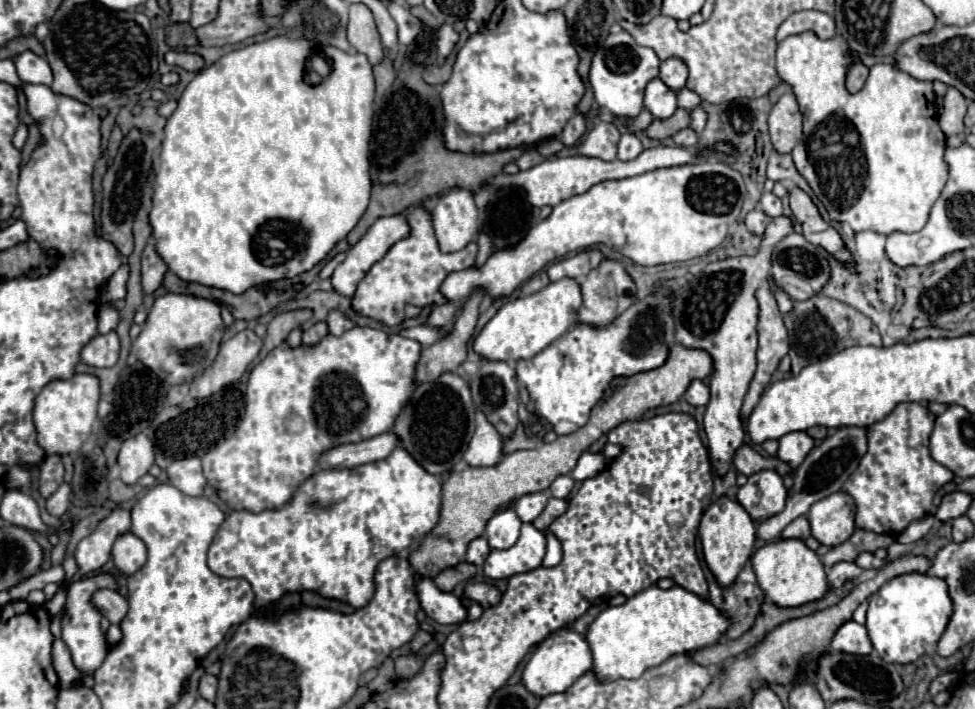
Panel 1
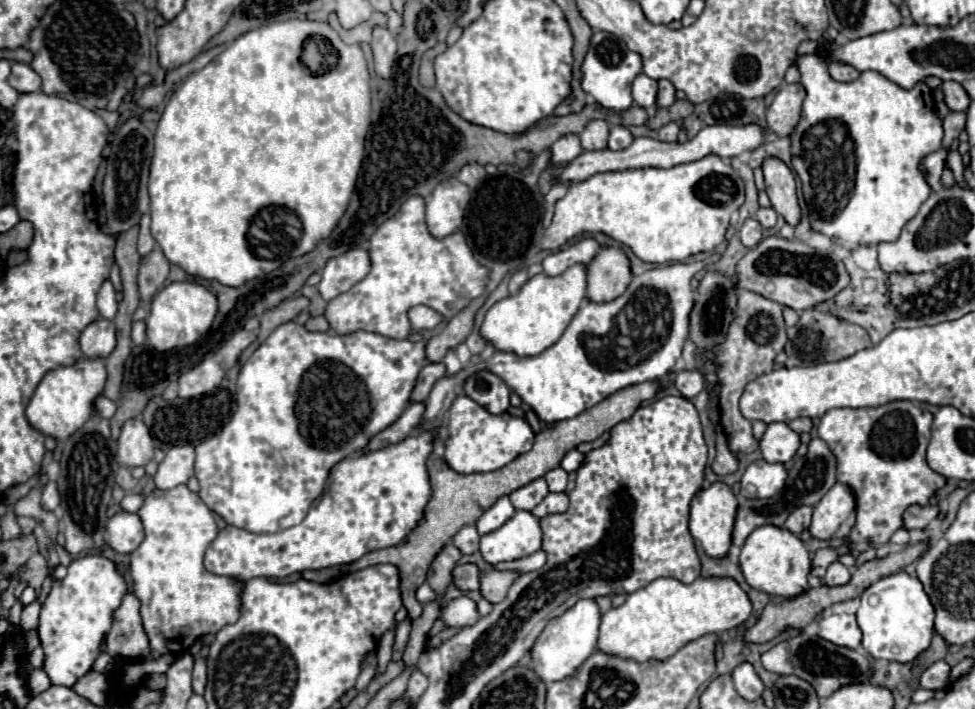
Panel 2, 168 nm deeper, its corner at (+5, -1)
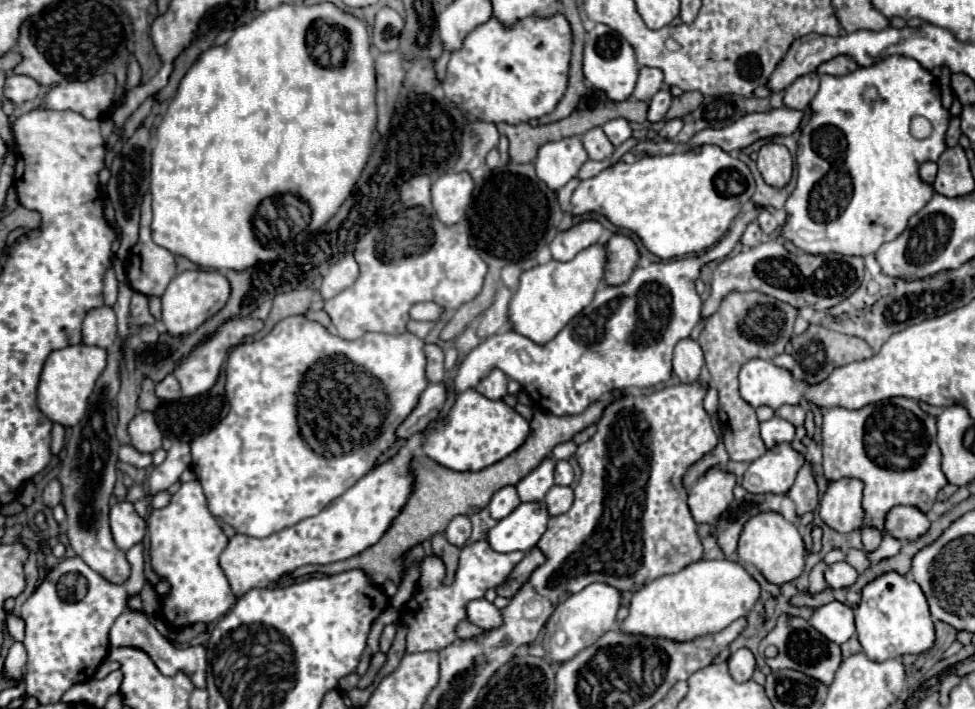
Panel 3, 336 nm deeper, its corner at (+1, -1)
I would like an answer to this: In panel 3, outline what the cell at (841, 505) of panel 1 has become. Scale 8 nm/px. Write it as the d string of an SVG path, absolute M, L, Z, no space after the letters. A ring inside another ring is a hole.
M852 477L830 483L828 491L820 499L822 521L838 533L850 533L854 529L860 529L864 523L862 489L864 483Z

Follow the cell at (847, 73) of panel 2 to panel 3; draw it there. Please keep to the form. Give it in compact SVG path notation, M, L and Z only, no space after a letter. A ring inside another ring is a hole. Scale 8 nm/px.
M836 55L834 59L830 61L824 61L816 71L822 75L822 73L828 73L828 75L846 75L850 71L856 71L858 69L858 63L852 61L848 55Z

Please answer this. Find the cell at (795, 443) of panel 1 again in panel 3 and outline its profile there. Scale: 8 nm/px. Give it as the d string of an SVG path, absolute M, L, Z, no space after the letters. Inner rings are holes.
M778 415L760 423L760 435L766 447L774 447L774 443L782 443L782 441L790 443L794 439L794 431L796 431L794 425Z

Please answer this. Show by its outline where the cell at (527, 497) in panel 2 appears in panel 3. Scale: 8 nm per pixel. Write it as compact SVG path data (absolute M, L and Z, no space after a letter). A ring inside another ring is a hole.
M546 457L536 469L532 469L518 485L522 501L542 501L546 491L554 485L554 459Z

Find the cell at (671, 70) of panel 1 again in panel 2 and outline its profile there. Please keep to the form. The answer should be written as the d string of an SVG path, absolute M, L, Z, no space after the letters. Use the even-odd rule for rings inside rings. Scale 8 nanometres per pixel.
M668 79L658 81L660 91L658 91L658 107L670 107L670 103L676 101L676 89Z

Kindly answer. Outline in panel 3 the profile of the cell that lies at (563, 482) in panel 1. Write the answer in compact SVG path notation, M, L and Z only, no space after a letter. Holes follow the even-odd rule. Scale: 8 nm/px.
M556 461L556 483L558 485L570 485L574 479L572 467L568 461Z

